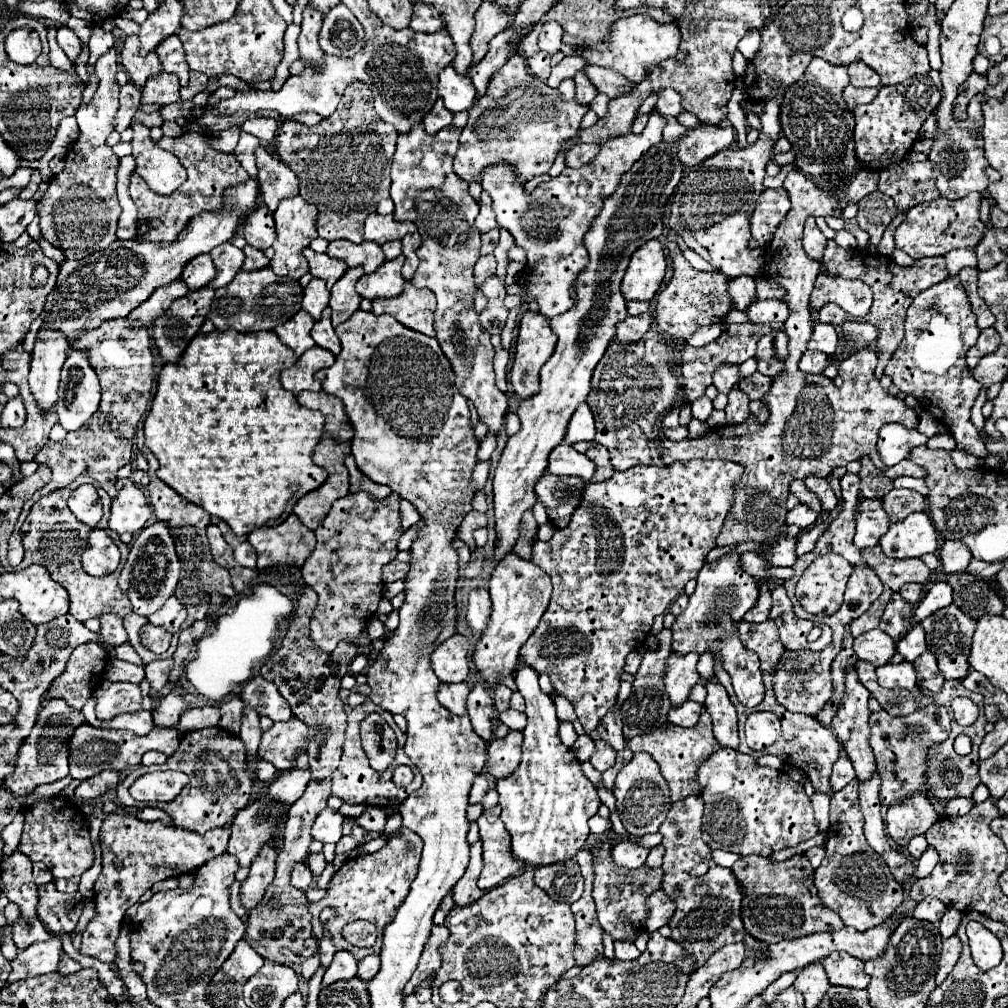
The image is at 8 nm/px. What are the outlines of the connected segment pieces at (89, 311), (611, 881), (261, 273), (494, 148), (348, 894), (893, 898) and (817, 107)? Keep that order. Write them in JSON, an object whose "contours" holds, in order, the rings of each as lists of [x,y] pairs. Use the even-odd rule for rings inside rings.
{"contours":[[[[253,178],[237,188],[229,188],[225,192],[225,210],[203,212],[195,216],[173,242],[115,240],[109,248],[99,250],[89,258],[65,260],[59,268],[57,284],[47,296],[47,318],[43,326],[53,326],[55,330],[67,334],[69,342],[75,342],[77,334],[93,330],[109,318],[127,316],[133,308],[143,304],[153,294],[153,290],[179,278],[189,260],[199,254],[207,254],[215,246],[231,240],[239,220],[255,206],[257,190],[257,180]]],[[[607,840],[601,844],[599,848],[599,856],[593,856],[593,868],[595,868],[595,880],[593,880],[593,900],[597,904],[597,914],[599,914],[599,924],[601,928],[617,942],[617,940],[629,940],[629,942],[635,942],[637,936],[641,932],[645,932],[645,920],[649,918],[649,908],[647,908],[647,898],[655,892],[655,890],[661,890],[661,884],[663,884],[663,868],[647,868],[647,866],[641,866],[641,868],[621,868],[613,862],[611,858],[611,848],[613,848],[613,840]]],[[[271,268],[255,270],[255,272],[241,270],[229,286],[225,286],[223,290],[215,290],[209,320],[215,324],[219,332],[225,332],[229,328],[239,332],[273,330],[275,326],[285,324],[289,318],[293,318],[293,314],[301,310],[301,300],[303,300],[303,288],[299,286],[299,282],[293,282],[289,278],[277,278],[277,274],[273,274]],[[247,312],[255,314],[255,324],[249,328],[243,328],[239,326],[239,316]]],[[[513,54],[493,76],[489,90],[469,110],[469,122],[459,136],[459,150],[453,162],[455,174],[471,182],[481,182],[483,170],[493,164],[509,164],[521,184],[545,174],[565,140],[577,134],[589,106],[577,100],[563,100],[557,88],[549,88],[525,70],[525,58]],[[515,132],[515,138],[507,134]]],[[[401,828],[401,834],[395,836],[393,840],[387,842],[385,848],[381,848],[375,854],[367,854],[367,856],[359,856],[353,860],[347,860],[331,878],[329,886],[327,886],[327,894],[323,900],[309,904],[309,912],[313,916],[311,924],[313,924],[313,936],[317,940],[323,938],[323,924],[319,922],[319,914],[323,908],[333,908],[335,916],[331,920],[325,922],[327,932],[333,938],[333,944],[337,950],[347,950],[353,954],[353,946],[349,942],[345,942],[339,934],[341,928],[349,922],[355,920],[369,920],[377,926],[379,936],[383,934],[385,926],[395,918],[397,908],[401,906],[401,902],[405,900],[411,880],[417,876],[417,868],[419,868],[419,860],[423,849],[423,841],[420,836],[413,834],[411,830]]],[[[857,778],[831,798],[831,826],[827,830],[825,858],[815,870],[815,886],[821,902],[835,910],[845,926],[859,932],[883,924],[903,902],[903,888],[895,882],[885,860],[873,852],[863,834],[861,810],[857,806]]],[[[813,58],[805,74],[787,88],[779,110],[785,138],[793,146],[791,150],[795,154],[795,166],[803,174],[827,178],[827,182],[835,186],[845,186],[859,172],[853,140],[855,118],[843,98],[843,90],[847,86],[849,76],[845,66],[833,66],[821,58]]]]}

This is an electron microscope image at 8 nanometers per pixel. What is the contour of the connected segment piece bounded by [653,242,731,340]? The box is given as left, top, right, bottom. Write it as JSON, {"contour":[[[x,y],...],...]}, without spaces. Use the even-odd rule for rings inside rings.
{"contour":[[[675,242],[667,244],[669,256],[673,258],[673,278],[667,284],[667,288],[657,296],[655,304],[655,324],[661,332],[671,334],[673,338],[687,340],[699,326],[709,326],[721,322],[729,310],[731,310],[731,296],[727,292],[727,280],[723,274],[711,274],[711,272],[699,272],[695,270],[685,256],[681,254],[679,246]]]}

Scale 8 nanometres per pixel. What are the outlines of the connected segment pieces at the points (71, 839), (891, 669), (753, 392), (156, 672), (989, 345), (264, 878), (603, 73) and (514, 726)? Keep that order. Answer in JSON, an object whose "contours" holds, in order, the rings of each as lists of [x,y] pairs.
{"contours":[[[[59,796],[39,800],[35,802],[35,806],[25,810],[25,828],[23,828],[19,850],[25,856],[29,856],[31,862],[43,862],[55,880],[81,876],[85,870],[93,866],[95,860],[87,818],[83,816],[81,810],[73,806],[71,800]]],[[[901,662],[901,664],[885,664],[877,668],[877,682],[883,688],[907,688],[913,690],[917,686],[915,680],[915,670],[909,662]]],[[[755,372],[755,374],[751,374],[751,376],[739,380],[739,388],[745,390],[745,394],[749,394],[751,400],[763,398],[763,396],[769,392],[771,384],[773,384],[773,380],[771,380],[769,376],[759,374],[759,372]]],[[[171,658],[157,660],[157,662],[151,662],[145,666],[145,674],[147,674],[147,680],[153,690],[161,690],[161,686],[165,686],[169,672],[171,672],[171,666],[173,666]]],[[[987,328],[981,332],[977,344],[967,352],[967,366],[971,368],[973,364],[977,364],[985,354],[995,352],[999,346],[999,334],[995,328]]],[[[265,844],[259,850],[259,854],[253,858],[251,874],[241,884],[241,902],[247,910],[249,906],[261,902],[261,894],[265,894],[269,882],[275,876],[275,860],[277,860],[277,850],[271,844]]],[[[587,66],[585,74],[589,76],[589,80],[597,86],[599,92],[607,94],[609,98],[617,98],[621,94],[627,94],[629,90],[635,88],[633,82],[629,82],[627,78],[623,78],[619,72],[611,70],[611,68],[599,68],[599,66]]],[[[513,710],[501,712],[501,714],[499,714],[499,720],[501,720],[505,726],[509,726],[511,730],[523,730],[523,722],[525,722],[523,714],[521,714],[521,712],[513,712]]]]}

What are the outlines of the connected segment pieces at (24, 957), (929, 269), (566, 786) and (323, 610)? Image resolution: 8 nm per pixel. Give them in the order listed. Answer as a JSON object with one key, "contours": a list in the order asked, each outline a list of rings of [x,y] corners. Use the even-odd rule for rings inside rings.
{"contours":[[[[55,936],[47,942],[31,944],[27,950],[19,952],[17,958],[11,962],[13,970],[11,970],[5,986],[19,982],[19,980],[25,980],[29,976],[55,972],[59,954],[61,954],[61,940],[55,938]]],[[[833,240],[827,242],[825,248],[825,266],[829,270],[829,274],[833,276],[841,276],[847,280],[863,280],[865,284],[871,286],[873,290],[873,306],[869,310],[867,316],[861,318],[861,322],[869,322],[877,328],[879,336],[875,340],[875,354],[877,354],[877,368],[875,368],[875,376],[881,378],[883,376],[883,368],[887,366],[889,358],[893,356],[893,352],[897,350],[897,344],[903,338],[903,324],[905,324],[905,312],[909,308],[909,304],[913,302],[913,298],[931,288],[933,284],[939,284],[941,280],[945,280],[949,276],[947,266],[945,266],[945,258],[937,256],[937,258],[921,258],[915,260],[911,266],[899,266],[897,262],[893,262],[893,258],[883,256],[879,252],[861,252],[859,248],[855,250],[845,250],[839,248]]],[[[519,666],[515,682],[527,704],[529,722],[523,730],[525,742],[521,764],[509,778],[497,782],[499,804],[503,808],[501,820],[511,834],[511,852],[517,860],[531,866],[567,862],[573,860],[585,846],[589,836],[587,820],[597,814],[601,800],[597,788],[589,782],[589,778],[585,778],[581,762],[573,750],[563,746],[557,734],[559,720],[555,714],[555,704],[541,692],[537,672],[529,666]]],[[[347,494],[345,498],[333,502],[327,518],[321,522],[321,526],[315,530],[317,536],[317,546],[307,558],[305,566],[301,568],[303,580],[309,588],[313,588],[319,596],[319,602],[313,610],[311,618],[311,638],[317,642],[319,650],[335,650],[339,642],[349,642],[355,646],[367,646],[369,634],[365,632],[365,624],[377,610],[379,600],[383,594],[369,594],[373,590],[381,592],[383,590],[383,580],[381,580],[381,568],[389,564],[397,556],[397,540],[401,536],[401,524],[399,524],[399,496],[391,494],[389,502],[377,502],[369,494]]]]}

